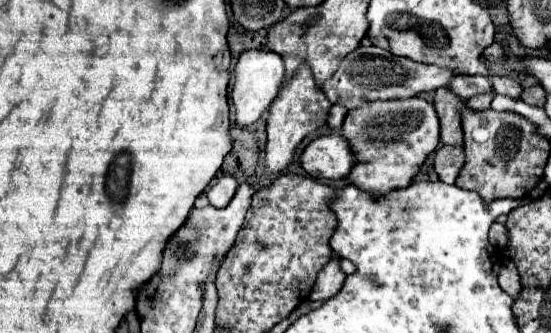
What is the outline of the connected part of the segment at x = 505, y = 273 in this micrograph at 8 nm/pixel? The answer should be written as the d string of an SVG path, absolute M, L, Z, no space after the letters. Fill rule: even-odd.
M507 260L499 270L499 285L514 300L519 296L521 291L520 276L511 260Z

